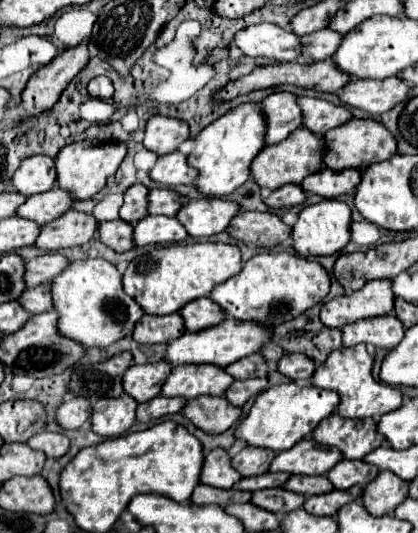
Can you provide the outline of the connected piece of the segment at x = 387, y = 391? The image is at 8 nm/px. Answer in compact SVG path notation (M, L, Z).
M358 344L352 348L342 346L340 350L334 350L328 360L316 368L312 376L312 384L326 390L336 390L340 394L340 406L338 412L344 418L374 418L378 420L382 414L396 410L402 404L402 392L396 386L384 384L376 378L372 378L372 364L374 358L368 354L366 344Z

